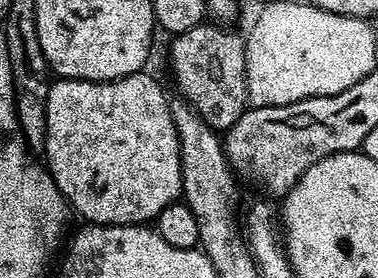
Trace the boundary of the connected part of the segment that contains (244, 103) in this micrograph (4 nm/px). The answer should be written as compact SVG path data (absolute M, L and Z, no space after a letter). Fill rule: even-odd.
M205 22L172 36L172 49L168 56L172 59L172 76L180 87L179 95L204 119L210 127L227 130L242 118L249 107L246 90L246 40L243 35L219 28L216 22Z

